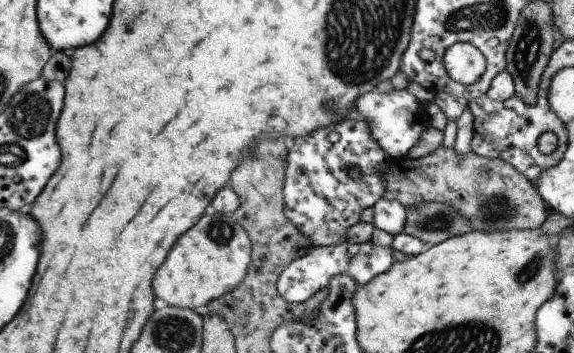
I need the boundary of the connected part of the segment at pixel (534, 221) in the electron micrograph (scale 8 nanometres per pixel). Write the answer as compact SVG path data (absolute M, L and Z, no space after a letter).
M441 145L433 154L428 154L423 158L411 159L407 156L402 159L390 159L383 169L383 180L385 181L384 197L386 199L395 199L406 208L416 207L429 201L450 204L454 206L455 211L471 223L471 229L474 231L540 229L548 217L547 205L524 173L500 158L482 157L473 151L460 157L455 154L453 148L448 149Z

